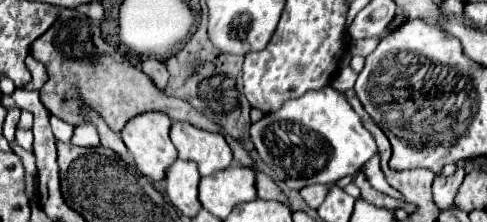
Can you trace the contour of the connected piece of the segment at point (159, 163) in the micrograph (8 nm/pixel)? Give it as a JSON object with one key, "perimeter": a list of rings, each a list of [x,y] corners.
{"perimeter":[[[146,112],[140,116],[134,116],[128,124],[124,124],[124,128],[120,130],[120,136],[128,148],[128,152],[132,154],[134,166],[148,178],[152,180],[162,180],[166,174],[168,164],[172,164],[178,158],[178,152],[174,148],[174,144],[170,142],[168,130],[172,126],[172,120],[160,112]]]}

